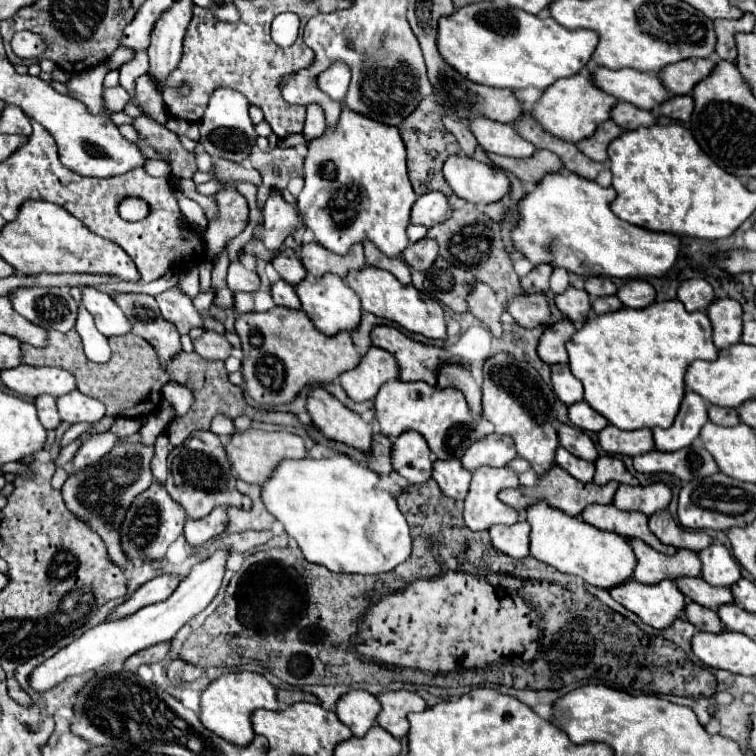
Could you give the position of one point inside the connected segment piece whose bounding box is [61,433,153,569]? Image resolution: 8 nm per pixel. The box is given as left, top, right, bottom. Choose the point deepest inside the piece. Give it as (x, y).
(100, 495)

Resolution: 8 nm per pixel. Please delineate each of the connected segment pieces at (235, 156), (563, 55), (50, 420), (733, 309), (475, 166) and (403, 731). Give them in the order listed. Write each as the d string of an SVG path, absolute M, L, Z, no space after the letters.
M219 87L213 91L209 105L205 109L205 115L199 121L199 131L201 131L201 143L205 147L205 151L211 157L221 157L221 159L229 159L229 161L243 161L251 149L255 147L255 139L257 133L253 129L253 123L249 119L249 101L245 99L245 95L241 95L239 91L231 89L231 87Z
M473 3L461 7L451 17L443 17L439 21L439 53L445 61L455 67L463 77L491 87L507 87L507 89L525 89L537 87L545 91L557 79L571 77L579 73L591 59L595 47L599 43L599 33L591 29L565 29L553 17L541 19L539 15L531 15L523 9L515 7L497 7L495 3Z
M43 395L35 399L35 407L37 407L37 415L39 421L43 423L45 429L57 429L61 423L61 417L57 413L57 405L55 405L55 397L51 395Z
M715 299L707 309L707 317L711 313L713 327L713 343L717 349L725 349L739 341L739 333L743 327L743 309L735 299Z
M449 157L443 175L453 193L471 203L495 203L511 191L511 183L499 167L493 169L471 157Z
M411 691L383 693L377 699L383 707L379 717L377 717L377 723L397 739L405 737L409 731L407 715L413 711L425 711L427 709L427 703L417 693L411 693Z

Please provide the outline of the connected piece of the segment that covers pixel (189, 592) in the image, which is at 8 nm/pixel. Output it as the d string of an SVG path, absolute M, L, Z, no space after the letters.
M219 547L211 557L207 557L205 561L197 563L191 569L191 573L179 583L179 587L173 591L173 595L169 599L147 605L147 607L139 609L137 613L133 613L131 617L123 617L117 621L107 621L97 627L91 627L79 639L75 639L71 645L63 647L57 655L53 655L45 663L41 663L29 677L31 687L35 687L37 691L47 691L69 675L89 673L89 671L105 665L105 661L111 661L111 659L125 661L133 653L149 649L151 645L171 641L189 619L193 619L197 613L201 613L213 601L213 597L217 595L217 591L221 587L223 575L225 575L227 557L229 557L229 551L225 547Z

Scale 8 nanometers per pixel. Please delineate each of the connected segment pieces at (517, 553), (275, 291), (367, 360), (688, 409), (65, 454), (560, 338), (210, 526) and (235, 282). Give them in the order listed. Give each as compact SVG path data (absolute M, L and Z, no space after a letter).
M519 521L515 525L493 525L489 533L493 547L505 555L513 559L525 559L529 555L531 525L527 521Z
M279 279L277 283L271 285L271 295L273 295L275 305L281 305L287 309L301 309L301 301L295 293L295 287L287 285L283 279Z
M371 347L361 359L359 367L339 377L341 387L353 401L369 401L377 395L379 387L399 377L399 365L395 357L379 347Z
M687 391L681 409L675 417L675 423L669 429L651 429L657 451L679 451L689 447L697 437L701 427L709 421L707 403L693 391Z
M73 441L71 445L67 445L67 447L59 453L59 457L57 457L55 465L57 465L57 467L63 467L67 461L71 461L71 459L73 459L73 455L79 451L79 447L81 447L81 441Z
M559 321L555 325L549 325L537 345L537 355L543 363L555 365L555 363L567 363L567 349L565 343L575 333L575 327L571 321Z
M217 507L203 519L197 519L197 521L189 519L185 523L185 539L189 545L201 545L221 535L225 527L227 527L227 511L225 507Z
M233 261L229 265L227 287L233 293L239 293L239 291L257 291L259 289L259 277L257 277L255 271L247 271L239 261Z

